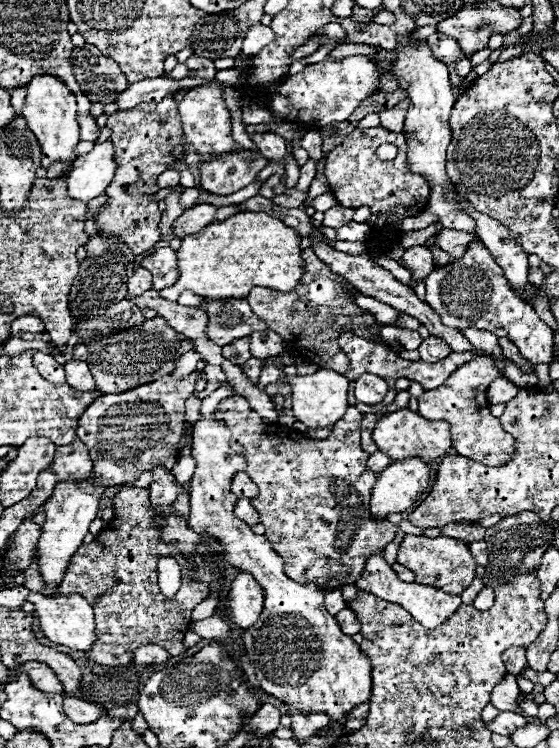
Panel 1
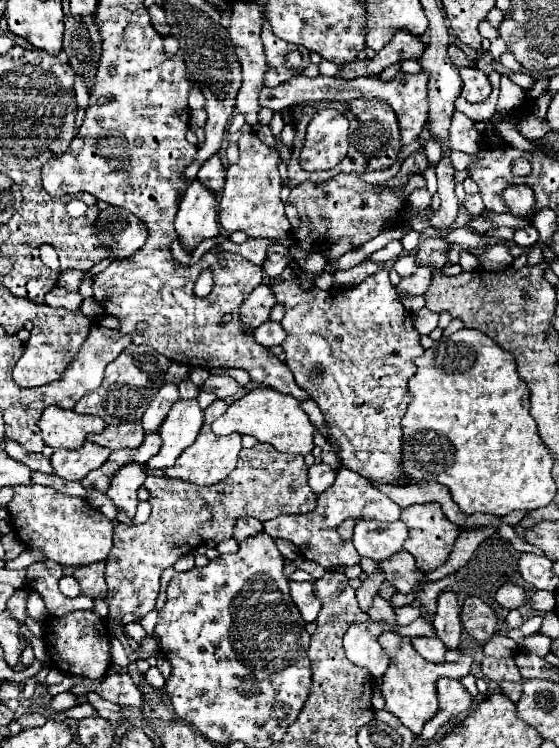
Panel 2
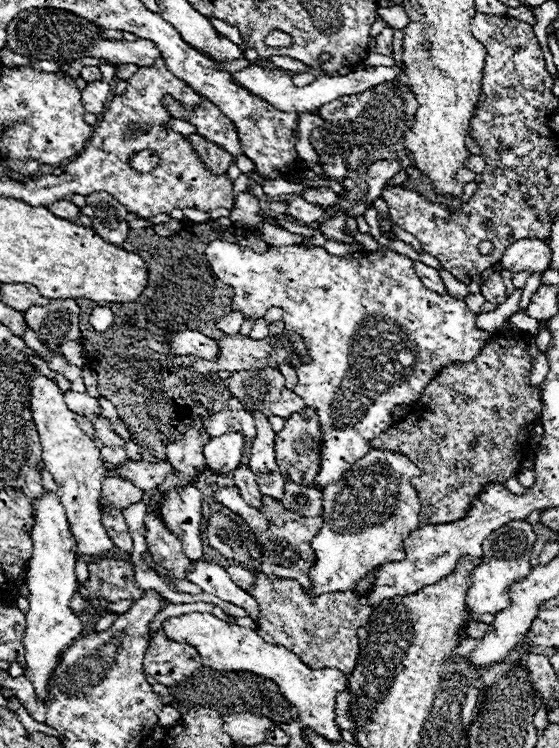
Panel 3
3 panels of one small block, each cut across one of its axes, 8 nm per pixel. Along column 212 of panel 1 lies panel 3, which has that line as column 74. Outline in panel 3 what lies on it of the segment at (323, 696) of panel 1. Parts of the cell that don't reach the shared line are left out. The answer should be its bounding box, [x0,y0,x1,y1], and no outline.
[32,376,116,556]

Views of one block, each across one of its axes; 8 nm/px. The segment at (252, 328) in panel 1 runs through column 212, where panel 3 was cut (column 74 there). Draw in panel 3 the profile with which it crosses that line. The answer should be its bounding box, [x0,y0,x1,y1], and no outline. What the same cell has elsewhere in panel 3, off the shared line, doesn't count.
[24,299,82,346]

